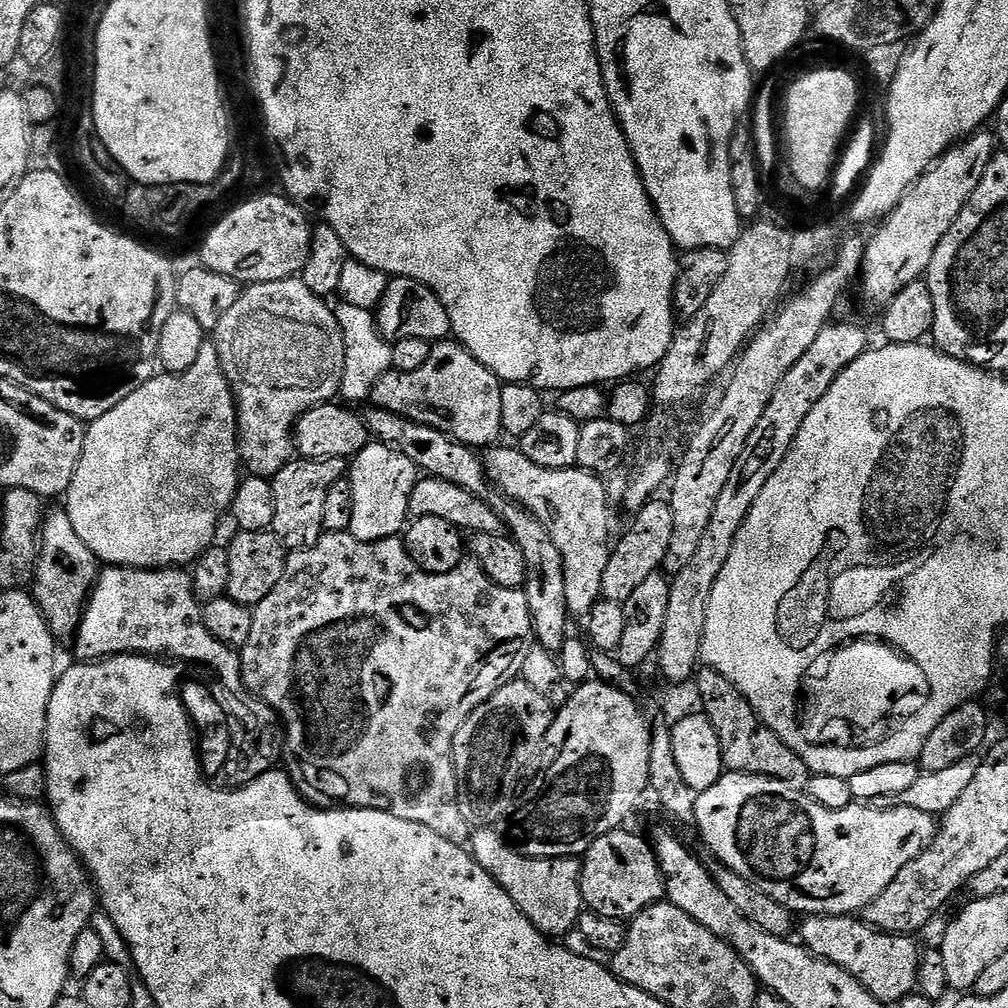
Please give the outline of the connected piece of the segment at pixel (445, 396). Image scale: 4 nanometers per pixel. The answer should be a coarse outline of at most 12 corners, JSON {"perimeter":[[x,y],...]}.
{"perimeter":[[459,342],[387,372],[375,407],[473,450],[504,432],[502,381]]}

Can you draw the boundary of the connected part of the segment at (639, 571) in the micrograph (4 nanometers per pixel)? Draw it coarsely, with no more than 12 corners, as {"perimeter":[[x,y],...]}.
{"perimeter":[[653,498],[611,545],[601,597],[624,604],[661,571],[672,505]]}

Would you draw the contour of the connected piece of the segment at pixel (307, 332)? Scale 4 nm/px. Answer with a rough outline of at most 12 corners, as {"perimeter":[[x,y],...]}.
{"perimeter":[[247,285],[214,329],[240,458],[271,478],[340,396],[333,305]]}

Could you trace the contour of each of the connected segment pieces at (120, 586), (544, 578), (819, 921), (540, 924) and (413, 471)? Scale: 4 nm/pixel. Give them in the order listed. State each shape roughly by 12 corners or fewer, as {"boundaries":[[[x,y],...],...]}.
{"boundaries":[[[105,567],[75,659],[139,654],[216,671],[233,717],[265,719],[240,652],[210,634],[183,567]],[[521,504],[498,511],[526,558],[535,643],[559,653],[566,572],[546,526]],[[809,916],[798,940],[885,1006],[920,983],[911,935]],[[495,827],[472,857],[532,925],[563,938],[586,905],[581,861],[516,851]],[[391,444],[350,460],[362,542],[399,537],[418,469]]]}

